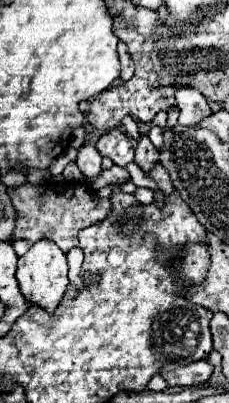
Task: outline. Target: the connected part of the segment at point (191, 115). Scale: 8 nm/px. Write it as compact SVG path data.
M176 89L176 103L180 109L178 123L184 127L194 127L202 117L212 113L208 101L194 89Z

